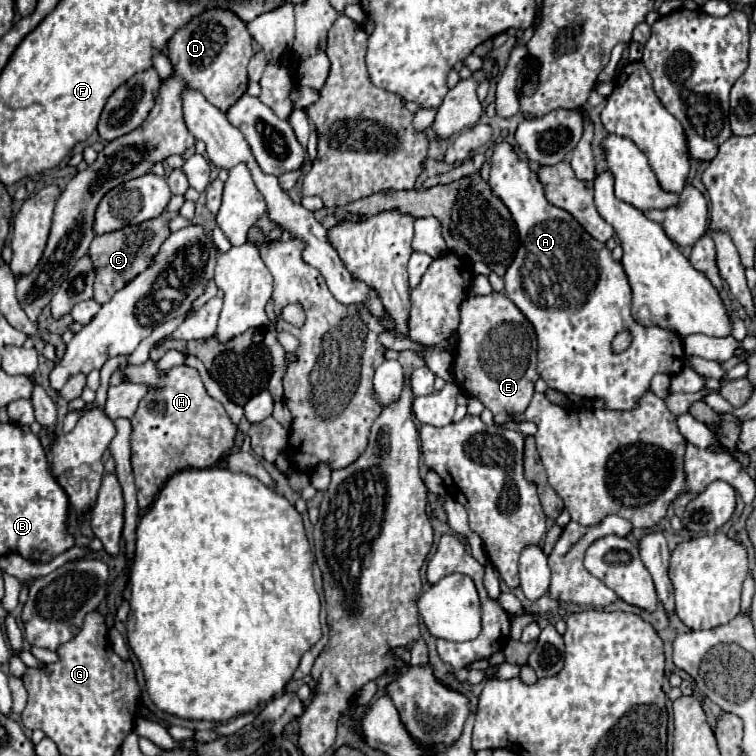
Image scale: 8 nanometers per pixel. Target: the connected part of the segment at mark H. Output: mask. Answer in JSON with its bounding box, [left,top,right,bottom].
[125,361,237,511]

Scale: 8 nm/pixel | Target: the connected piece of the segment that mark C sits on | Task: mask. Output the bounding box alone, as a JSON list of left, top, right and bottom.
[89,217,171,305]

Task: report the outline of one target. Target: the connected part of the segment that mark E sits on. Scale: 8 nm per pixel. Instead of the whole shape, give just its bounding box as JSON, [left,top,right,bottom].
[453,293,539,425]

